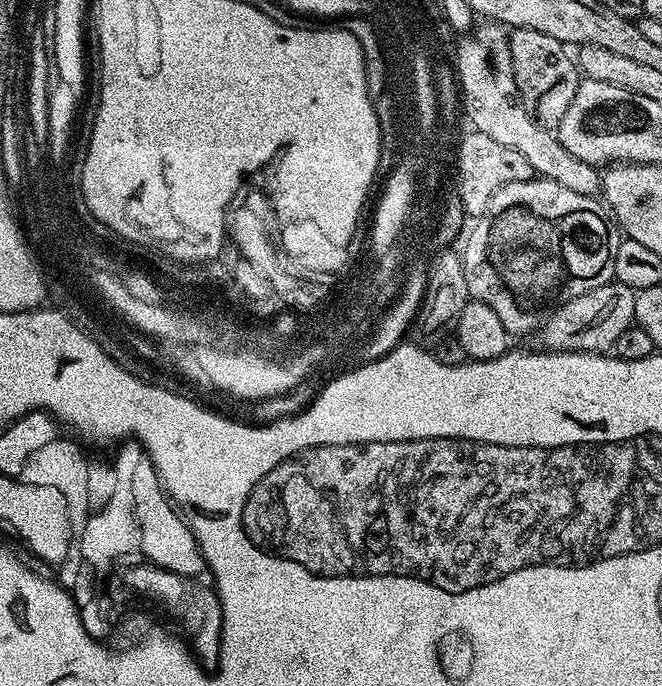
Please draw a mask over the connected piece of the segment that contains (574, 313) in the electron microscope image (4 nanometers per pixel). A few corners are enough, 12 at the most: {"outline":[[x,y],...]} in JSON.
{"outline":[[603,284],[556,309],[545,349],[603,352],[633,327],[636,292]]}

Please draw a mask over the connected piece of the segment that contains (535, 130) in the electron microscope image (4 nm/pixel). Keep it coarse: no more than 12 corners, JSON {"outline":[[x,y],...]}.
{"outline":[[480,22],[455,53],[473,129],[578,194],[602,188],[518,102],[505,25]]}

